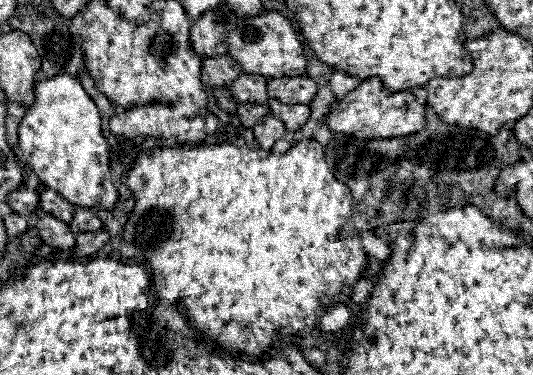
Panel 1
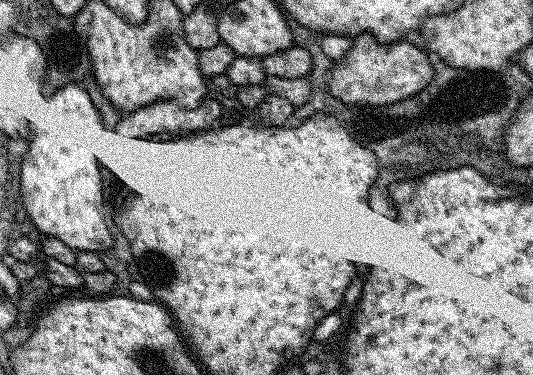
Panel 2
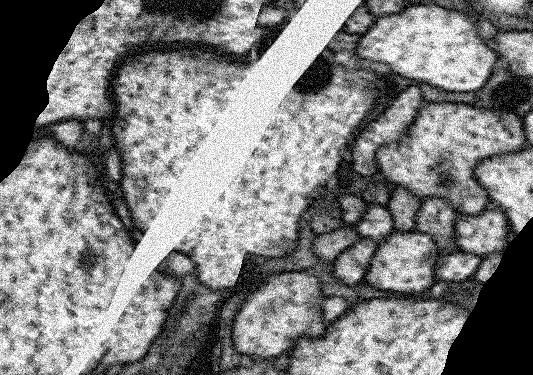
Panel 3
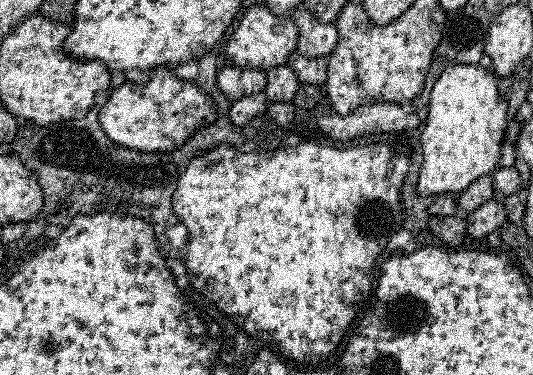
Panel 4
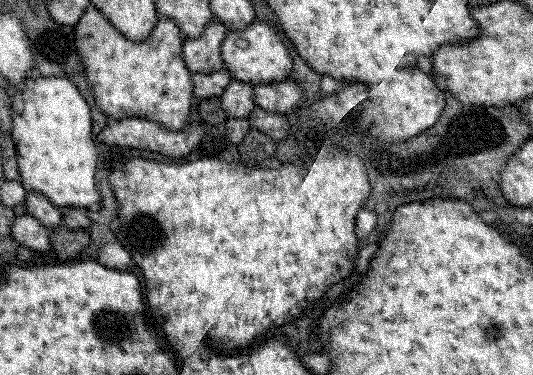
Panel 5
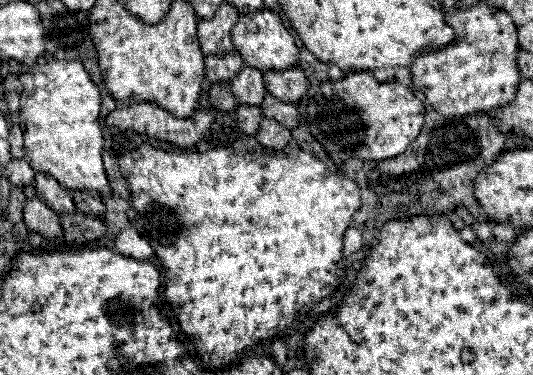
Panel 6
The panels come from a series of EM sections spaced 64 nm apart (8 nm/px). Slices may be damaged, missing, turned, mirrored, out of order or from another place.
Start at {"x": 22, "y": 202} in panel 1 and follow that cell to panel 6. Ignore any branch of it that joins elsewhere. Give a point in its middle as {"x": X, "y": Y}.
{"x": 19, "y": 174}

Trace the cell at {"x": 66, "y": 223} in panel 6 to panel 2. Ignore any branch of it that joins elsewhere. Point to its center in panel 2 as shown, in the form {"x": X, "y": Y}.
{"x": 95, "y": 283}

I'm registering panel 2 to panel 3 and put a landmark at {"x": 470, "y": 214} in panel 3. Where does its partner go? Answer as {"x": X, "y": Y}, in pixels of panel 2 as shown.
{"x": 174, "y": 7}

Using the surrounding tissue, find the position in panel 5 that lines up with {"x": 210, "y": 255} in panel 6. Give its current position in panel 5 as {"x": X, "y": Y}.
{"x": 188, "y": 264}

